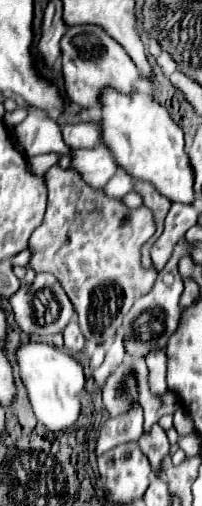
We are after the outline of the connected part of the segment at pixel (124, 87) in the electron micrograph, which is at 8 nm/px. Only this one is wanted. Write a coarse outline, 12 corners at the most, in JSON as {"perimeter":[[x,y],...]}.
{"perimeter":[[97,25],[61,41],[67,97],[101,107],[107,87],[135,91],[139,71]]}

